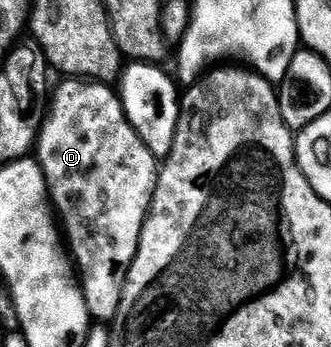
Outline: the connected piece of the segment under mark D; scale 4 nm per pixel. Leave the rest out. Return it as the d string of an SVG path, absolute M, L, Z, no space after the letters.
M86 79L62 83L39 130L37 160L77 266L87 309L96 322L111 323L137 255L161 165L129 123L114 88Z

